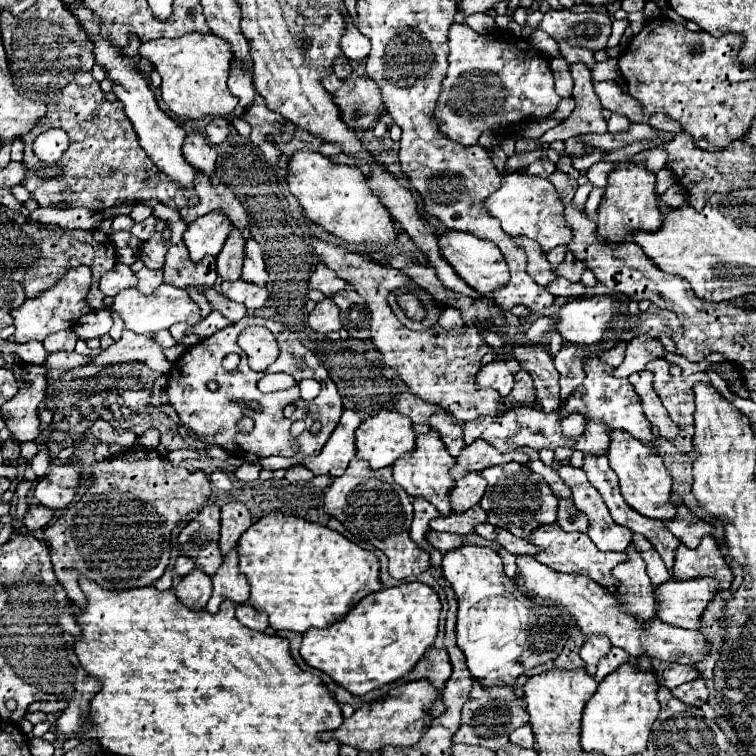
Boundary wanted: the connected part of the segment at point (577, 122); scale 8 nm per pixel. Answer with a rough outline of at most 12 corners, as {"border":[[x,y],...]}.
{"border":[[584,63],[570,67],[576,109],[540,137],[540,147],[580,133],[606,133]]}

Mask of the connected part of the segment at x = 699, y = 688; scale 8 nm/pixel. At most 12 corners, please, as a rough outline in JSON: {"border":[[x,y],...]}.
{"border":[[702,677],[672,689],[672,695],[684,703],[706,703],[706,691]]}

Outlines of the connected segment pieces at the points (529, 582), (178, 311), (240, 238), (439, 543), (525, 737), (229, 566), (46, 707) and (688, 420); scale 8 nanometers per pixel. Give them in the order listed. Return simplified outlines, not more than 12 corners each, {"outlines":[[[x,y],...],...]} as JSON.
{"outlines":[[[516,555],[526,593],[566,609],[586,637],[632,657],[696,663],[698,631],[642,627],[584,575]],[[164,283],[144,295],[120,291],[108,307],[126,329],[156,333],[196,325],[200,307]],[[238,227],[216,257],[218,275],[236,281],[242,275],[246,237]],[[428,531],[426,541],[446,553],[464,543],[462,535]],[[530,725],[516,729],[510,741],[526,749],[534,747]],[[236,547],[212,577],[206,605],[216,613],[224,599],[248,601],[250,585],[238,571]],[[40,701],[28,711],[60,713],[66,709],[66,701]],[[666,359],[646,369],[656,375],[656,393],[676,425],[692,425],[692,387],[708,383],[706,371],[670,375]]]}

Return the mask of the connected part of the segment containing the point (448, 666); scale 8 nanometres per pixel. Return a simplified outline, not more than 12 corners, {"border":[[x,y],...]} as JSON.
{"border":[[432,647],[408,681],[422,677],[444,689],[450,675],[446,649]]}

